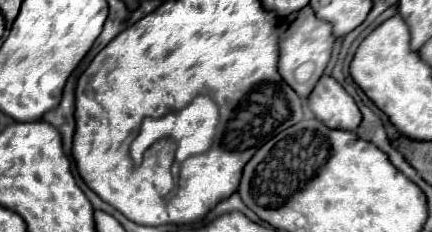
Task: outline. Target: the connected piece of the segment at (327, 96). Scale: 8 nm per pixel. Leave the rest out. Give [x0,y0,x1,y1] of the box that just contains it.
[308,76,362,130]

